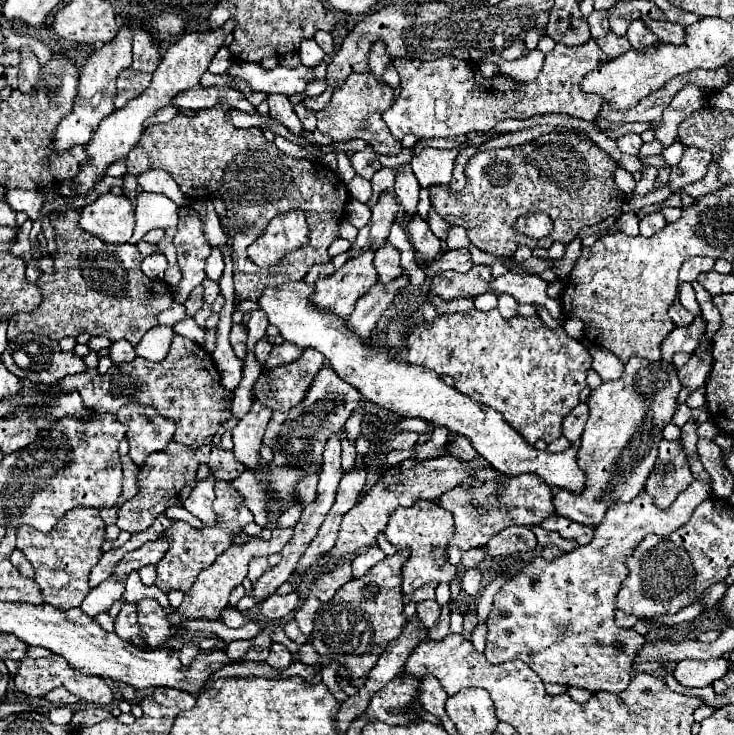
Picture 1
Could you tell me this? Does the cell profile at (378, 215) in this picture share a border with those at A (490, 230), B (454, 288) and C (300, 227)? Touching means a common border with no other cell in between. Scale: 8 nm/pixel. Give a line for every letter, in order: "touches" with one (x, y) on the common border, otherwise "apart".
A: apart
B: apart
C: apart

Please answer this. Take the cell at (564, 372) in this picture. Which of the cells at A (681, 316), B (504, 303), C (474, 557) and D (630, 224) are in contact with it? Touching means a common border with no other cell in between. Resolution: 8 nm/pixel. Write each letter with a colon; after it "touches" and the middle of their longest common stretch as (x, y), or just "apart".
A: apart
B: touches (503, 316)
C: apart
D: apart

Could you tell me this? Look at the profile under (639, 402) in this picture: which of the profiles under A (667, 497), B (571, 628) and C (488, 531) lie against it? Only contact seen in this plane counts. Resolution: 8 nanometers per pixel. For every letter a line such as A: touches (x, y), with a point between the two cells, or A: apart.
A: touches (653, 465)
B: touches (615, 504)
C: touches (553, 502)

